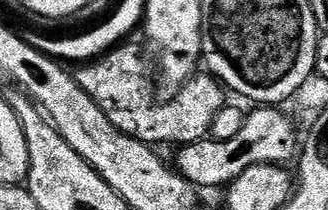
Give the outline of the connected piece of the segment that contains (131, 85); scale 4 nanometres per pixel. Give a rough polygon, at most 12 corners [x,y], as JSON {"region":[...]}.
{"region":[[112,47],[74,72],[121,133],[208,138],[223,84],[196,73],[155,103],[146,57]]}

